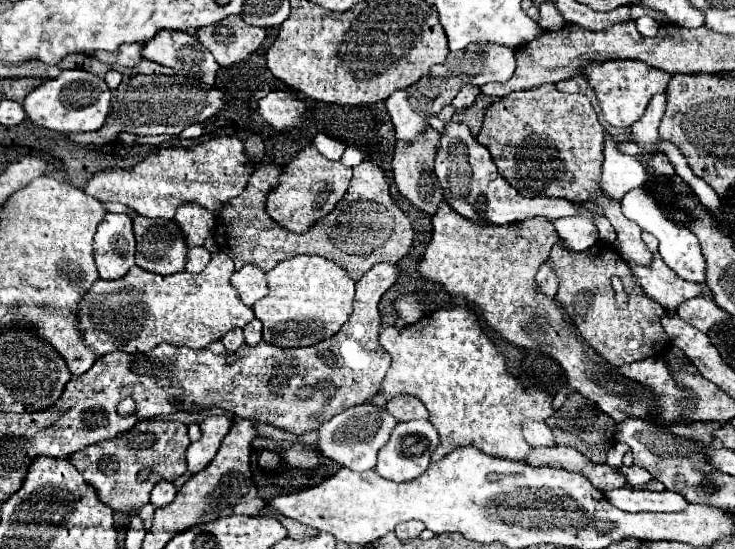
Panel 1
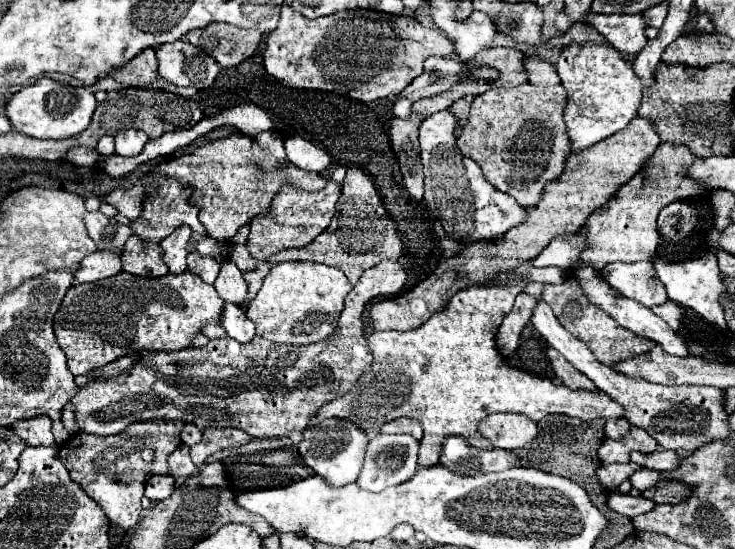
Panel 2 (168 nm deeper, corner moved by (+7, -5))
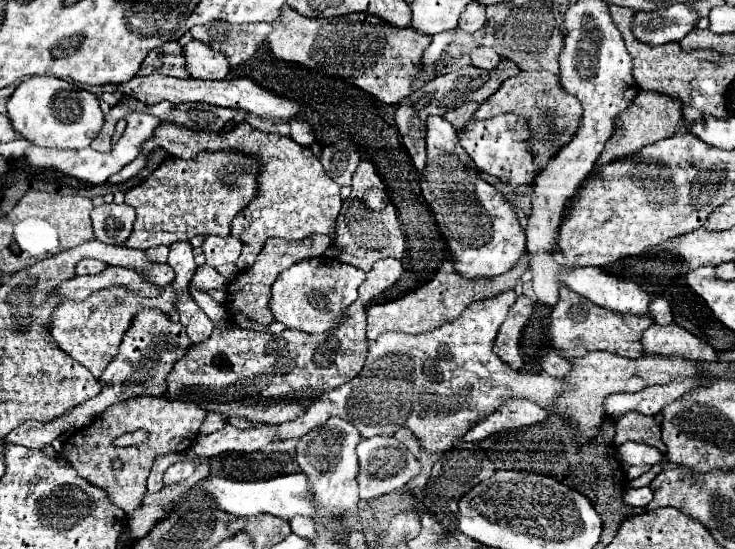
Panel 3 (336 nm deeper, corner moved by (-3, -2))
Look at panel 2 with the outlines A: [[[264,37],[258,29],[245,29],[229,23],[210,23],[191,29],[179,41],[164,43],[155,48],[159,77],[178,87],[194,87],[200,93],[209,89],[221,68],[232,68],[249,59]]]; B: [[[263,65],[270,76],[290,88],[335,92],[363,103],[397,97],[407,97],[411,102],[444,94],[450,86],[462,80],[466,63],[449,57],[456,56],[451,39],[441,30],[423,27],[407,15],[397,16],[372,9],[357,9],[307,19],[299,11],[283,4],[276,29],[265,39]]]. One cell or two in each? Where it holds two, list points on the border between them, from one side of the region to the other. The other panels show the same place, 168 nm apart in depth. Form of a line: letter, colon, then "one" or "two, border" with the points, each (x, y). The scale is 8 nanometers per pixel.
A: two, border (182, 39), (204, 50), (221, 67)
B: two, border (448, 58), (431, 55), (422, 64), (422, 71), (399, 93), (400, 96)

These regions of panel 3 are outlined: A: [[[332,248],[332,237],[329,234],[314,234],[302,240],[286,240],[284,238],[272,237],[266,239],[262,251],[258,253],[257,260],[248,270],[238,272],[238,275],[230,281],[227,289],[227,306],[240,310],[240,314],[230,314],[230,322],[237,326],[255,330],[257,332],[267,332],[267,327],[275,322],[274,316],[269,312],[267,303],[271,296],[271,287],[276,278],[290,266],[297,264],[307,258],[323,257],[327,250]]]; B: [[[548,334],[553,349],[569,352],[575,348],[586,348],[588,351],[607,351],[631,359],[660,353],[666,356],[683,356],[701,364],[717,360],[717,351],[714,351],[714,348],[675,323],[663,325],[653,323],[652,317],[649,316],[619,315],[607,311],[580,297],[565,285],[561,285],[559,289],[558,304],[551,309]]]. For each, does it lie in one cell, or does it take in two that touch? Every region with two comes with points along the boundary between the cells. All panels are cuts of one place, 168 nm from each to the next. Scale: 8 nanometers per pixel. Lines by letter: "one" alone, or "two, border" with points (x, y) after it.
A: one
B: two, border (653, 323), (641, 335), (640, 341), (646, 353)

